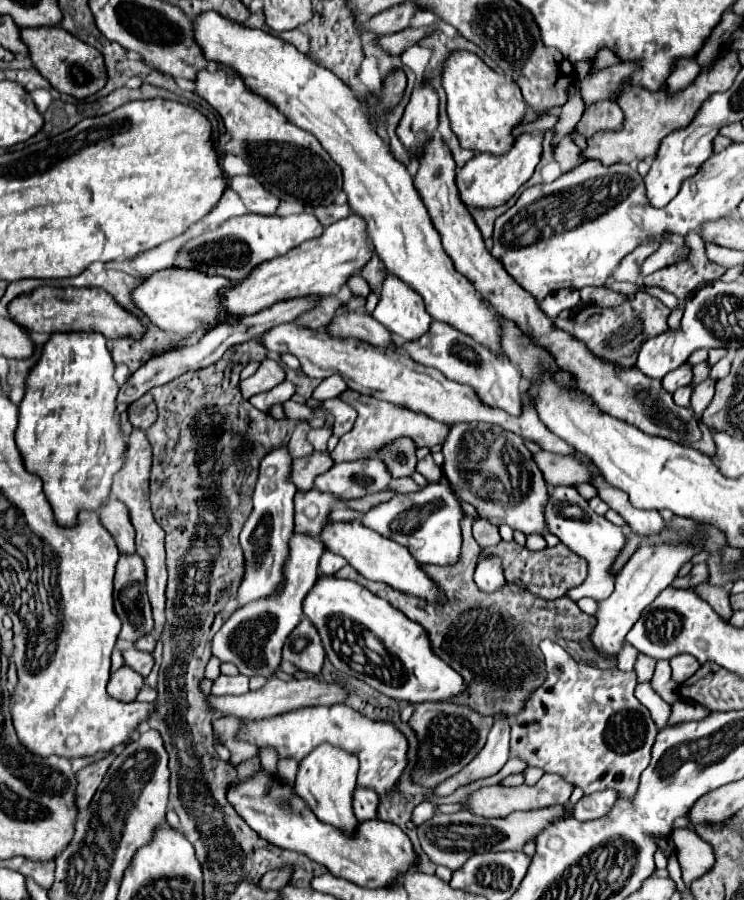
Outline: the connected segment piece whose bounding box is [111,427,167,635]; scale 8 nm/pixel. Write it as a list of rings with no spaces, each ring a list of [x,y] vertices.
[[[133,429],[129,443],[127,443],[127,451],[125,451],[125,459],[123,459],[123,469],[119,469],[119,473],[115,473],[113,477],[113,487],[111,493],[115,497],[119,497],[131,513],[131,523],[135,527],[135,545],[137,545],[137,553],[143,557],[145,567],[147,567],[147,595],[153,607],[153,619],[155,619],[155,631],[161,635],[163,627],[165,627],[165,589],[167,589],[167,569],[165,569],[165,547],[163,547],[163,529],[155,523],[155,517],[151,513],[151,505],[149,505],[149,471],[151,471],[151,443],[145,435],[143,429]]]

